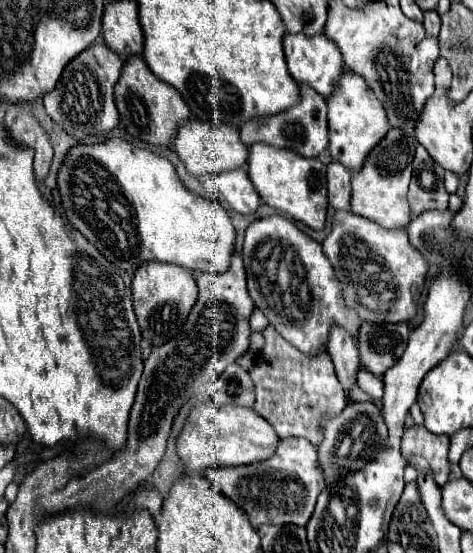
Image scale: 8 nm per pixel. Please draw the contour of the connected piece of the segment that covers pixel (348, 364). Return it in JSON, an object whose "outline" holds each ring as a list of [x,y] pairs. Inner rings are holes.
{"outline":[[[334,330],[334,334],[330,334],[328,352],[332,356],[338,380],[344,388],[346,400],[354,402],[354,398],[350,396],[350,390],[354,388],[356,374],[360,370],[360,356],[358,356],[356,344],[350,342],[350,338],[346,338],[346,334],[342,334],[342,330]]]}

